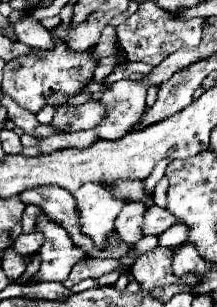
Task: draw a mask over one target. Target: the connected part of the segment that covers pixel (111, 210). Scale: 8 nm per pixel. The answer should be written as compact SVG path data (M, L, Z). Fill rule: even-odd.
M84 184L72 194L76 198L76 208L80 210L80 216L88 218L80 222L82 232L88 234L102 250L106 234L114 230L114 220L126 200L118 198L114 186L106 184Z

